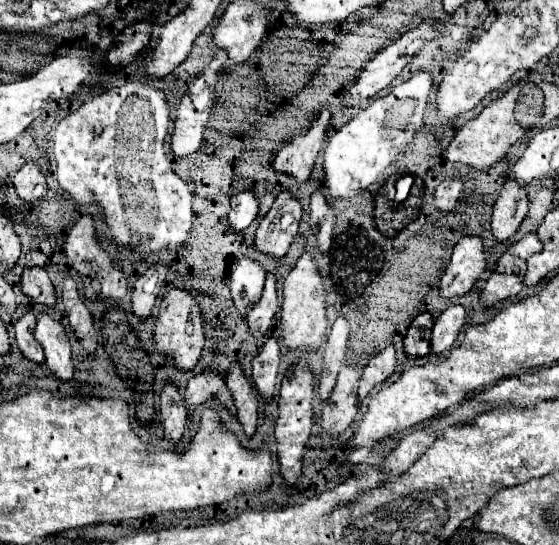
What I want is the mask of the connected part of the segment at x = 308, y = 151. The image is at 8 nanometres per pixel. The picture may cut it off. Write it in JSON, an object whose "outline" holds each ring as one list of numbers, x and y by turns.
{"outline":[[322,110,302,136,296,136,292,142,284,144,284,148,278,152,274,160,274,168,282,172,290,172,296,176,298,182,304,182,310,176,316,156,324,146,330,118,332,118,332,112]]}

